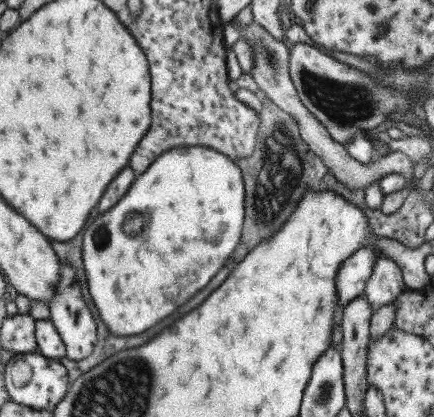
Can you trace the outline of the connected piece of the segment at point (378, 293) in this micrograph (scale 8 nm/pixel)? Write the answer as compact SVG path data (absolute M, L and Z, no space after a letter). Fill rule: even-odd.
M378 257L366 280L362 297L373 309L390 304L402 293L405 283L401 269L390 258Z

